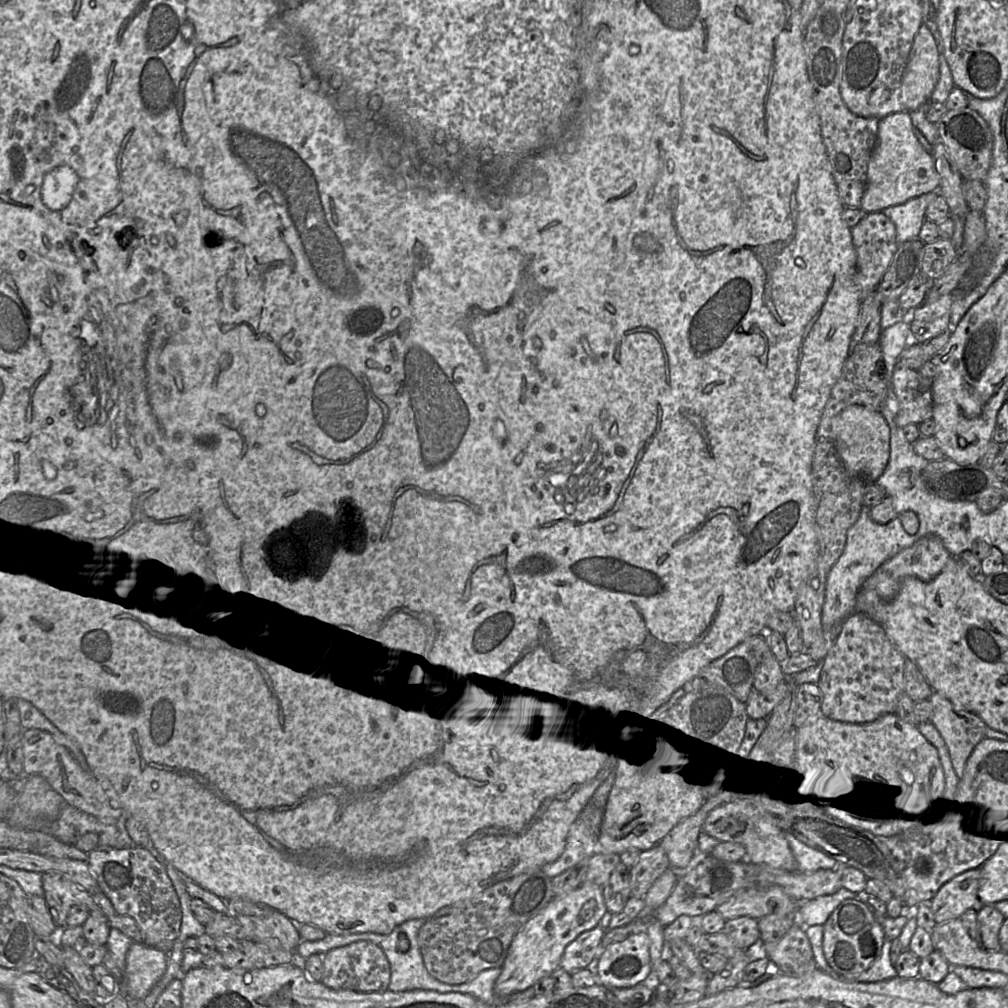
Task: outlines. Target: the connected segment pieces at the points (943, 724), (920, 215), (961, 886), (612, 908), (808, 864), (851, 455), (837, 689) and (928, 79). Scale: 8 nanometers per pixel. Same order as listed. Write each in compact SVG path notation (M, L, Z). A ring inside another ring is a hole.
M934 690L929 700L933 707L931 723L942 736L956 777L961 779L974 748L986 738L986 724L974 713L956 708Z
M939 190L929 192L909 201L882 210L895 225L898 244L919 238L926 220L927 206L939 195Z
M980 868L967 870L942 885L931 900L931 910L937 924L960 918L967 910L980 909L978 889Z
M620 862L612 871L608 882L603 886L603 897L610 914L622 911L631 897L631 868Z
M785 828L785 837L796 860L798 872L830 870L838 865L837 860L800 841L790 829Z
M850 405L832 419L831 434L838 457L851 475L875 482L884 472L890 453L890 429L880 411Z
M853 613L842 623L842 629L823 659L817 686L822 694L821 712L824 717L843 723L864 724L886 714L895 714L898 700L905 694L905 656L896 648L884 629L862 613Z
M922 23L914 37L901 81L904 111L912 112L930 96L939 79L939 52L931 31Z

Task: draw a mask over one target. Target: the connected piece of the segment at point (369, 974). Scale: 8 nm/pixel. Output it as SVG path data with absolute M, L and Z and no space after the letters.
M357 941L332 949L323 955L321 982L333 990L384 992L388 990L391 968L381 947L370 941Z

